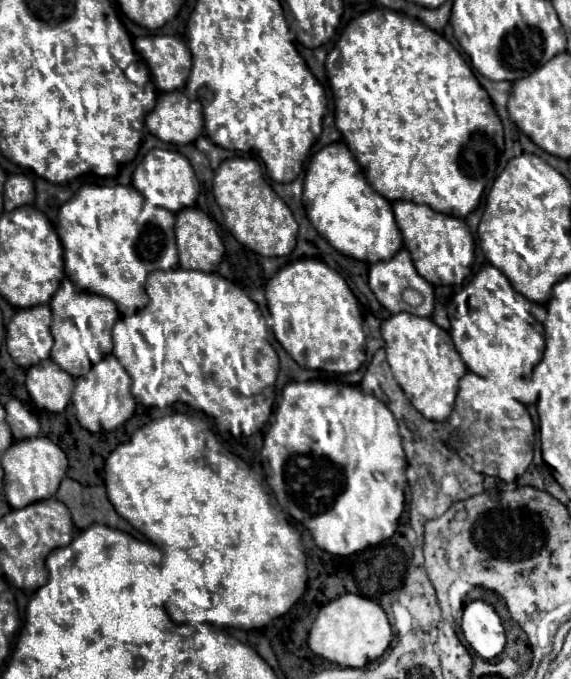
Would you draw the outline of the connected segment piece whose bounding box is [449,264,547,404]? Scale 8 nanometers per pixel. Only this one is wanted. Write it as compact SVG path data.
M485 264L471 282L467 282L465 292L469 294L467 298L467 308L469 314L465 314L467 318L455 316L455 320L451 322L451 338L453 344L457 348L457 352L461 354L463 362L467 364L467 368L471 372L475 372L477 376L483 378L495 378L499 382L509 382L509 388L513 390L513 396L519 398L523 404L533 404L535 396L533 396L533 388L531 388L531 372L535 368L535 364L541 360L543 350L545 350L545 338L543 338L543 322L547 316L547 310L537 304L527 300L525 296L521 296L517 290L513 290L513 286L509 284L509 280L505 278L505 274L501 270L497 270L491 264Z

